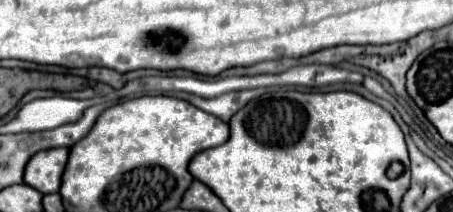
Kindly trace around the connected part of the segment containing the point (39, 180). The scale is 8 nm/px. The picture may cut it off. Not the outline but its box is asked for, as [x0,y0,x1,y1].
[24,149,68,195]

